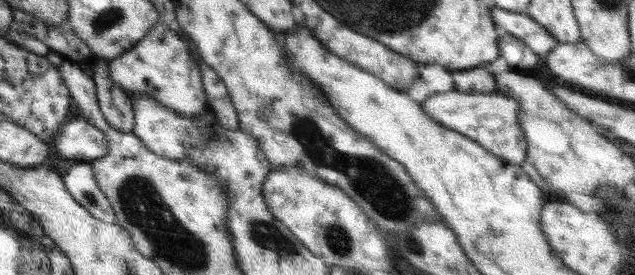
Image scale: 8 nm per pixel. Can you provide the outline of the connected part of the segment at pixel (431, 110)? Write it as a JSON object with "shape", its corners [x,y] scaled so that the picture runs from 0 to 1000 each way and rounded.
{"shape":[[[713,324],[706,335],[685,335],[660,367],[666,407],[676,429],[713,476],[734,491],[739,505],[759,527],[776,564],[797,578],[806,596],[819,600],[830,585],[830,516],[817,455],[817,371],[797,338],[748,338]]]}

